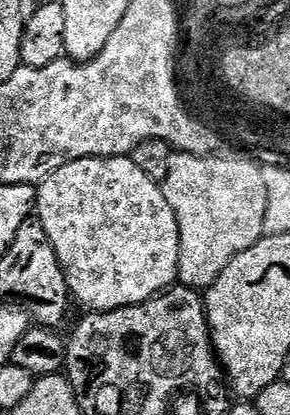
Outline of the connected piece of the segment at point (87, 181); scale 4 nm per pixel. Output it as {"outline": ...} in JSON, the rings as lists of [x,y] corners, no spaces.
{"outline":[[[134,157],[82,158],[57,168],[57,172],[38,183],[35,214],[49,236],[49,244],[53,244],[53,252],[57,252],[70,297],[87,306],[83,308],[88,311],[129,308],[176,285],[181,248],[177,216],[169,208],[169,200],[165,200],[162,185],[145,176]]]}

